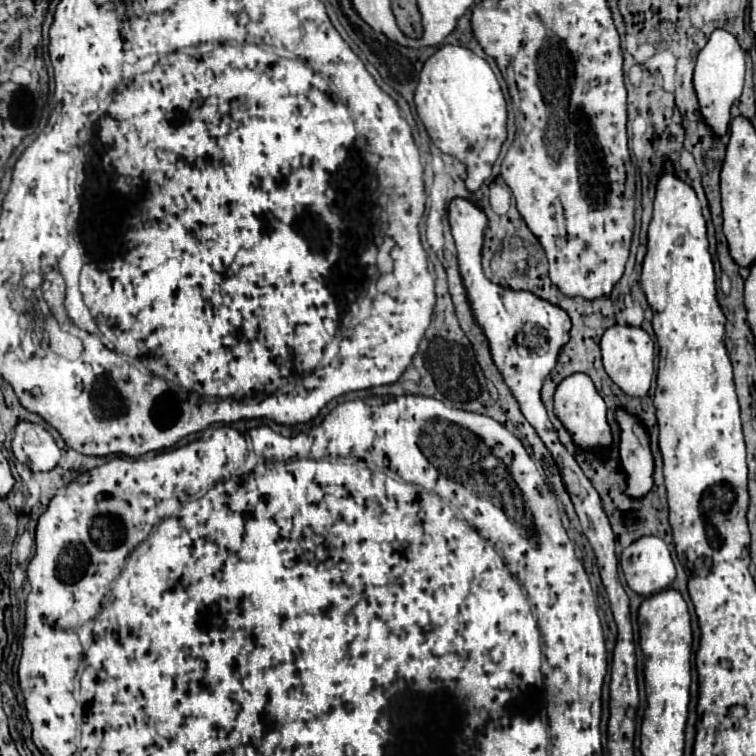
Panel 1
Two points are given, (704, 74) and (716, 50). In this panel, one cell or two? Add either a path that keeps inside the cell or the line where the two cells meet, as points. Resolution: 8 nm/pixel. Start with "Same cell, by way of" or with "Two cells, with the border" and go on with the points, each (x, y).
Same cell, by way of (704, 62)

